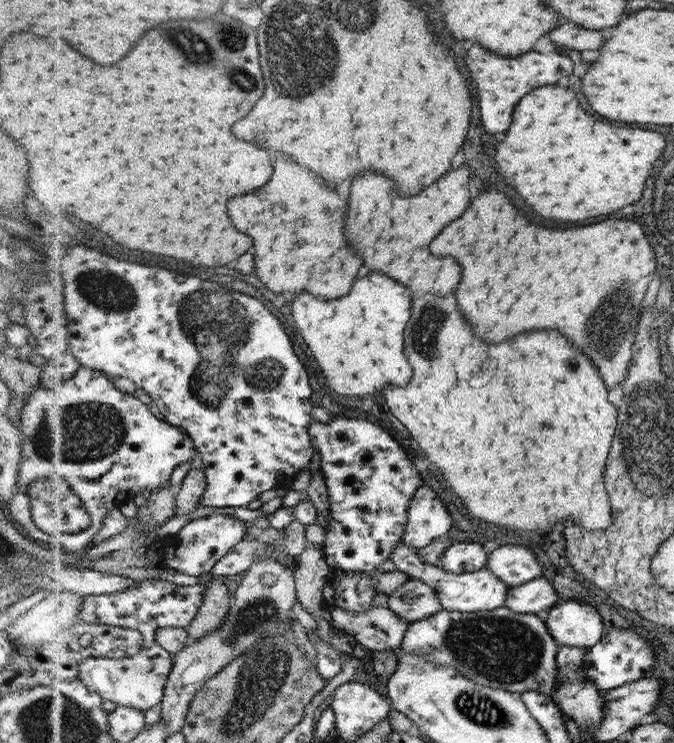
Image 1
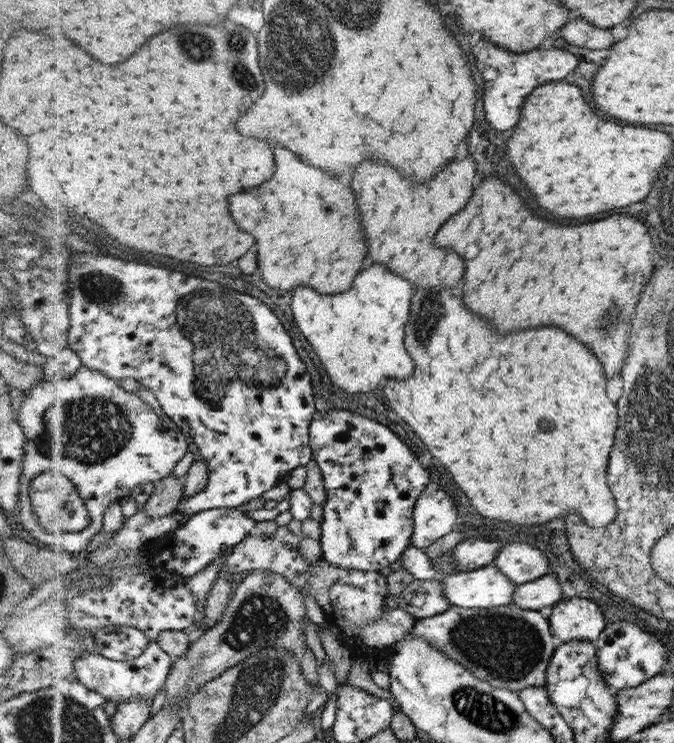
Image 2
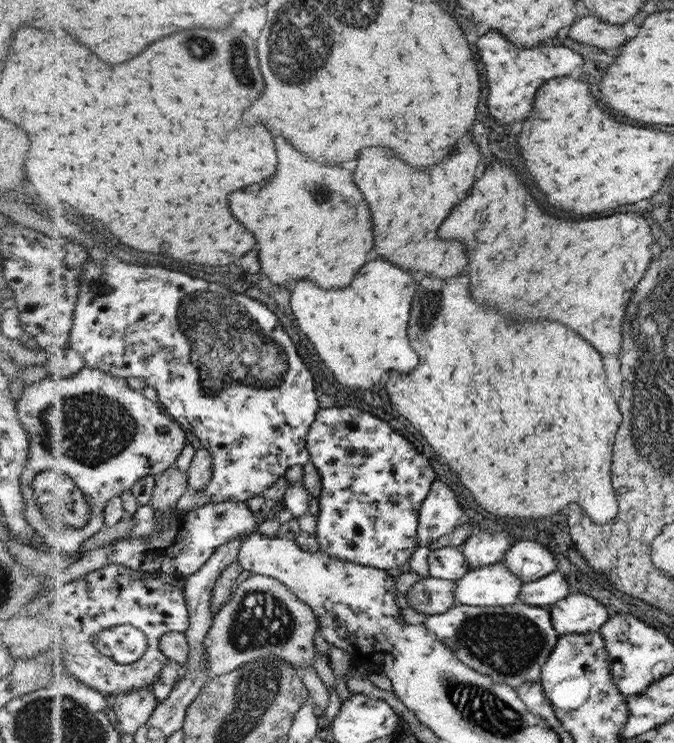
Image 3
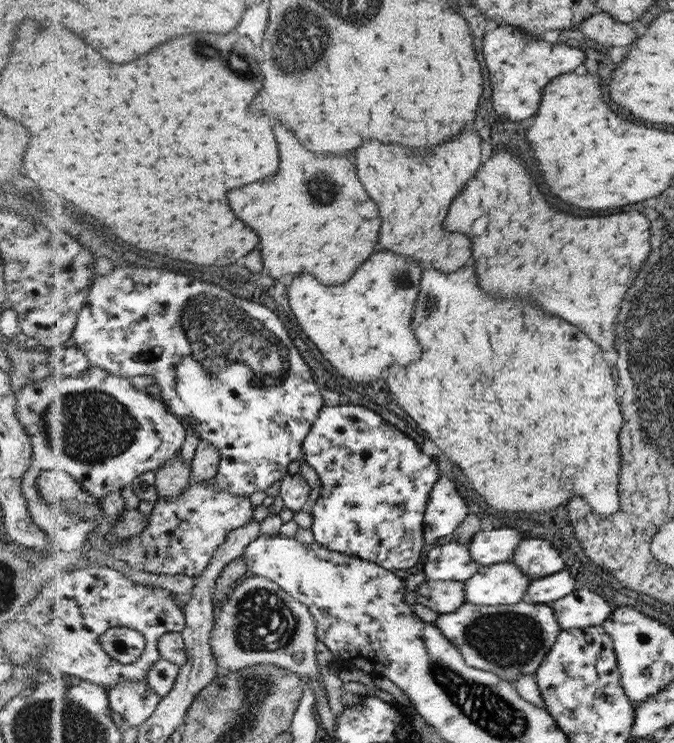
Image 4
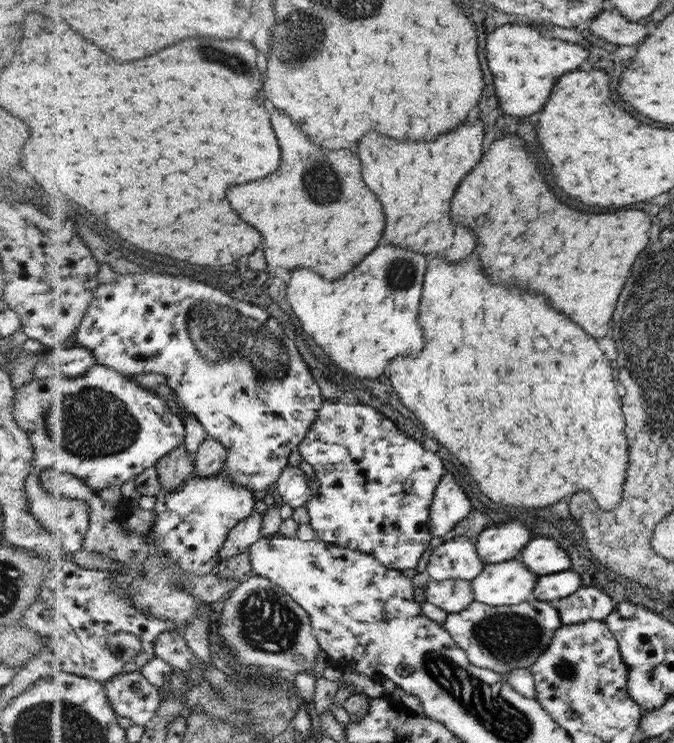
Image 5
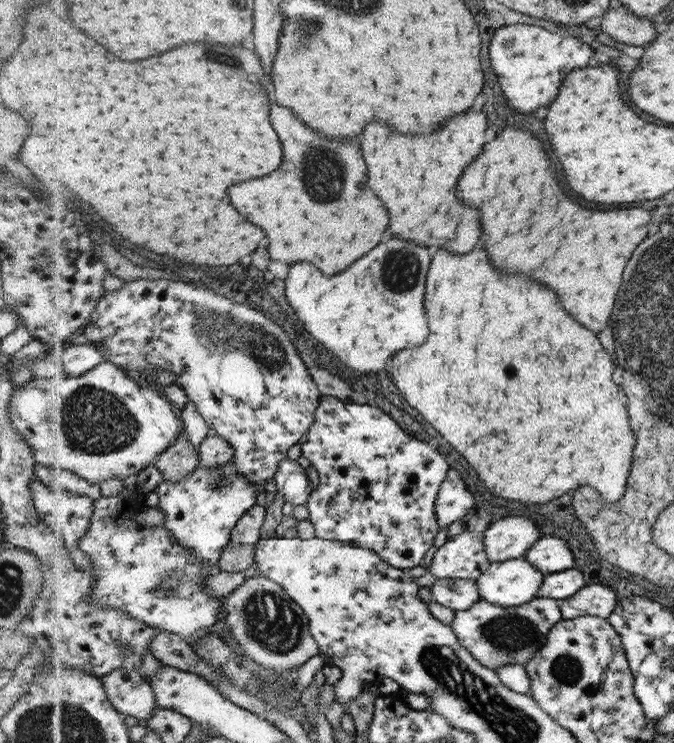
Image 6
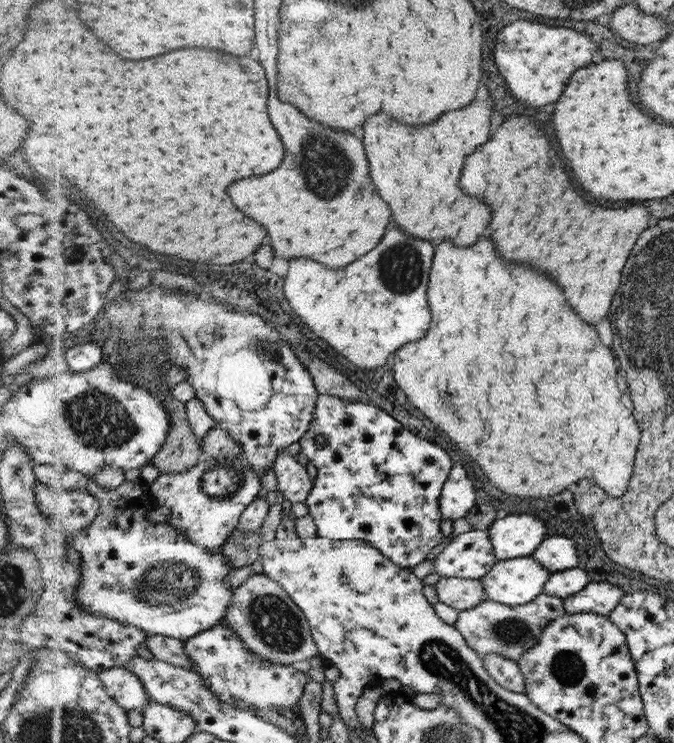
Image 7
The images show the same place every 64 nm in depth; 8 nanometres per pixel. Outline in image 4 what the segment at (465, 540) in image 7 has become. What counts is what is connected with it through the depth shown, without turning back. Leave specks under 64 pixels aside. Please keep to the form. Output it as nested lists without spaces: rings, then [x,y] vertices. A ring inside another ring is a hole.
[[[459,542],[437,544],[426,557],[423,572],[432,580],[468,580],[480,569],[471,557],[469,546]]]

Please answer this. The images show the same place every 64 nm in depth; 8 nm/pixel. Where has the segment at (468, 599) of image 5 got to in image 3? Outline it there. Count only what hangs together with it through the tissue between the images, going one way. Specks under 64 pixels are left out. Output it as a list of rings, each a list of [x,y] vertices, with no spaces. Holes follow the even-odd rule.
[[[426,577],[418,580],[408,591],[408,606],[419,610],[428,616],[444,614],[457,604],[455,596],[456,582],[448,579],[440,579],[434,577]]]

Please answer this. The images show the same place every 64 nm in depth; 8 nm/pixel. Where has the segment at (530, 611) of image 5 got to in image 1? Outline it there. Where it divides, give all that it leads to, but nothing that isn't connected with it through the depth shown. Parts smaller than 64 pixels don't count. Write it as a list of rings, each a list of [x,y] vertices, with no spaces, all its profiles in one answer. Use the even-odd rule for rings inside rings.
[[[498,607],[494,610],[476,612],[449,611],[443,608],[428,618],[409,623],[401,644],[394,650],[397,653],[424,655],[439,665],[455,668],[459,674],[462,673],[481,685],[488,685],[515,695],[533,690],[553,698],[559,647],[546,622],[538,615],[518,614],[506,607]]]

